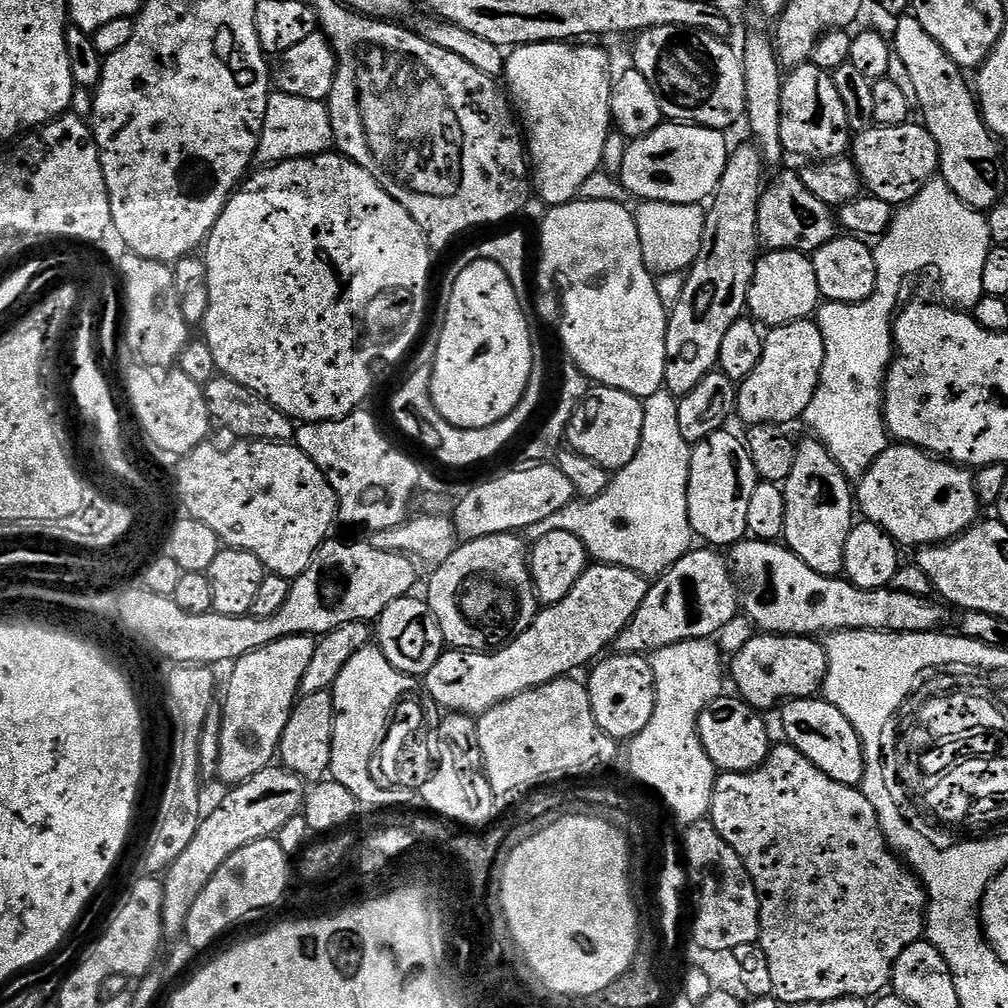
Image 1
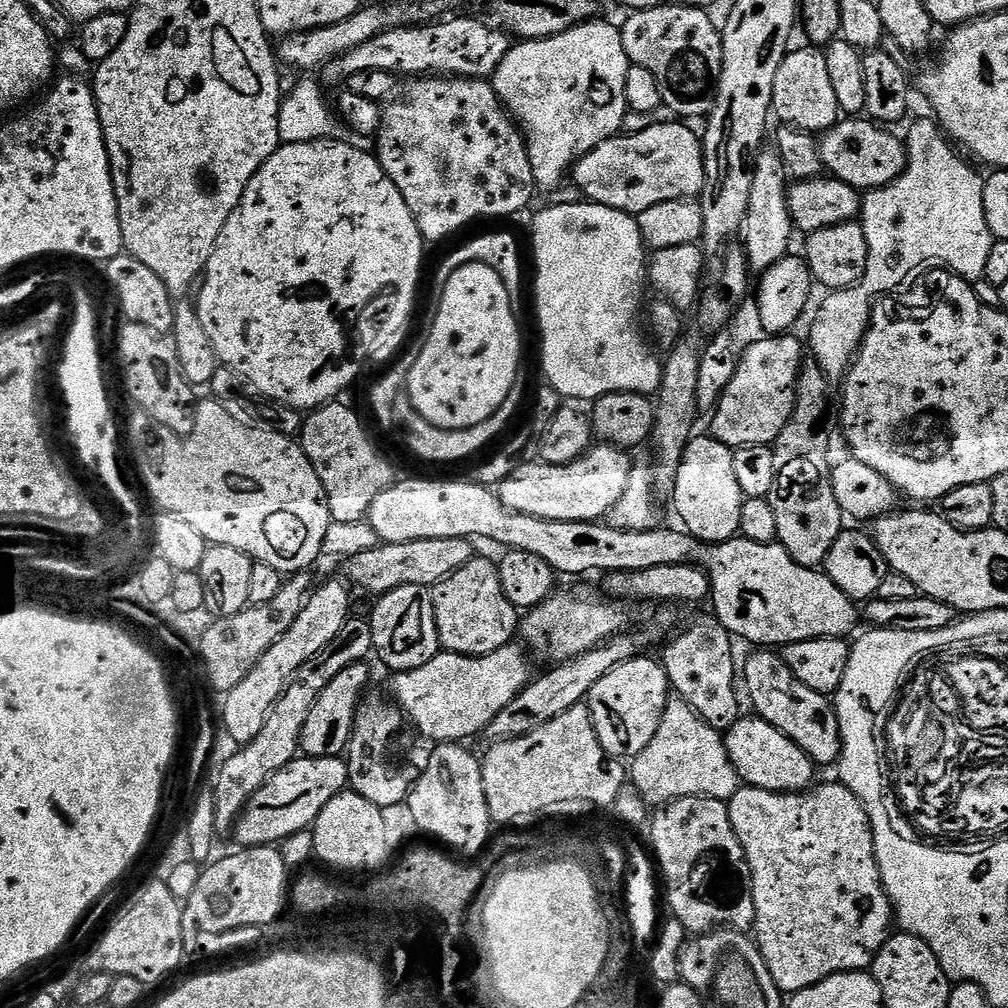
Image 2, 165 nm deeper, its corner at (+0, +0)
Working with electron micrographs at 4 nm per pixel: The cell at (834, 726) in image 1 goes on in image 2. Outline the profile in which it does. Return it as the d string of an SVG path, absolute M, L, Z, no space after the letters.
M772 650L753 651L742 669L742 688L752 699L755 715L760 716L770 726L782 730L803 752L812 759L813 764L835 765L840 758L839 719L833 701L821 692L810 690L786 666L779 653Z

